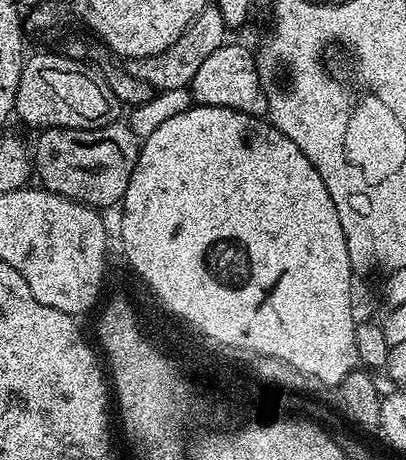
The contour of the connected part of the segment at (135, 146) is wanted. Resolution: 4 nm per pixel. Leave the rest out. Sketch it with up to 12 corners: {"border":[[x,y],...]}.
{"border":[[128,125],[45,127],[34,175],[45,191],[105,209],[140,156]]}

